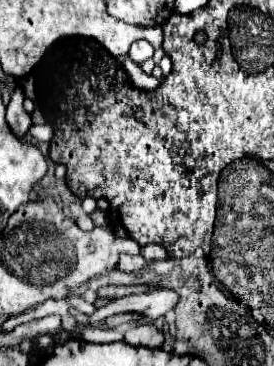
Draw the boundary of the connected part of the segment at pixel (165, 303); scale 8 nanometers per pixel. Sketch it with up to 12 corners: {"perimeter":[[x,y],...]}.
{"perimeter":[[173,290],[111,300],[93,314],[71,310],[83,328],[125,312],[157,320],[177,304]]}

